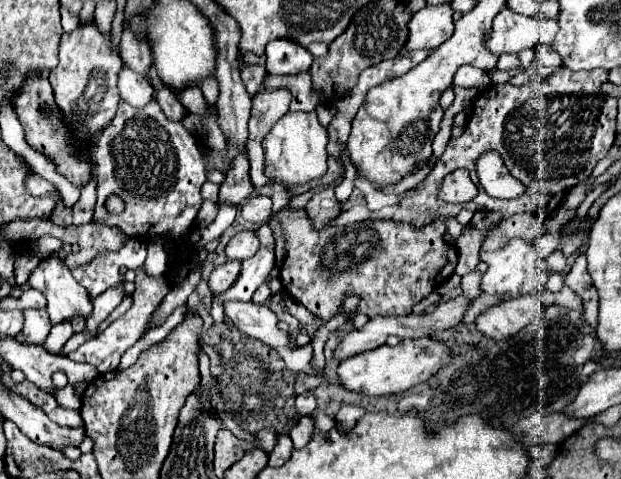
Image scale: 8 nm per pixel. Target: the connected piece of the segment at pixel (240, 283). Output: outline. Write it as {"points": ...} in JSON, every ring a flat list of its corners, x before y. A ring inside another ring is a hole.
{"points":[[260,246,260,250,250,258,242,262,242,272,238,276,238,280,234,282,234,286,220,294,218,298,222,302,226,300,242,300,242,302,250,302,252,294,258,290,258,286,264,282,264,278,268,276,268,272,274,268,274,248,266,248]]}

